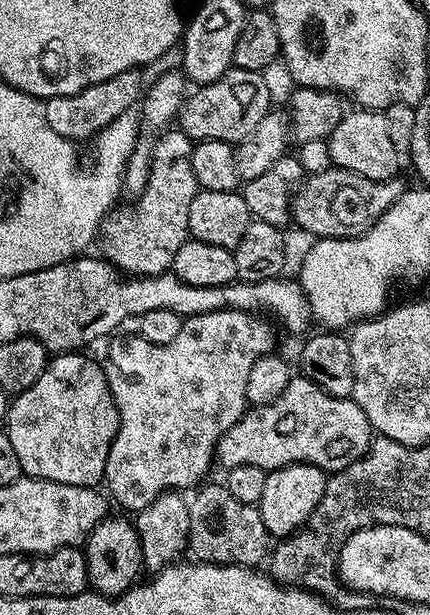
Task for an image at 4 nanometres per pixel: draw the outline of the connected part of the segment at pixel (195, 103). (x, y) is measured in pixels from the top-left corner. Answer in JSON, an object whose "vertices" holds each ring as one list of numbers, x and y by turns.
{"vertices":[[232,67,221,75,221,79,198,86,195,94,192,97,190,94,179,108,177,127,192,142,209,139,232,143,244,141,272,108,271,89,263,76,262,72]]}

